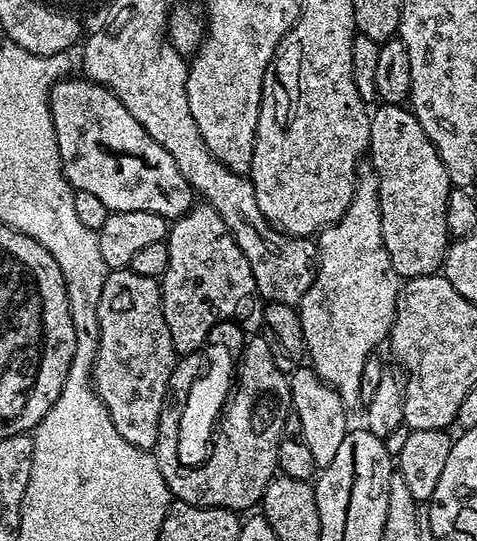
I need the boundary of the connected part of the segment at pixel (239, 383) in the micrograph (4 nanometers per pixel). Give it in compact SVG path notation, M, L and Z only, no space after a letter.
M252 334L245 339L234 387L216 422L207 458L197 468L190 468L188 476L179 470L164 476L179 503L195 508L228 508L240 514L263 501L266 486L278 472L278 446L285 439L284 427L288 420L290 424L292 412L292 385L283 371L263 335Z

